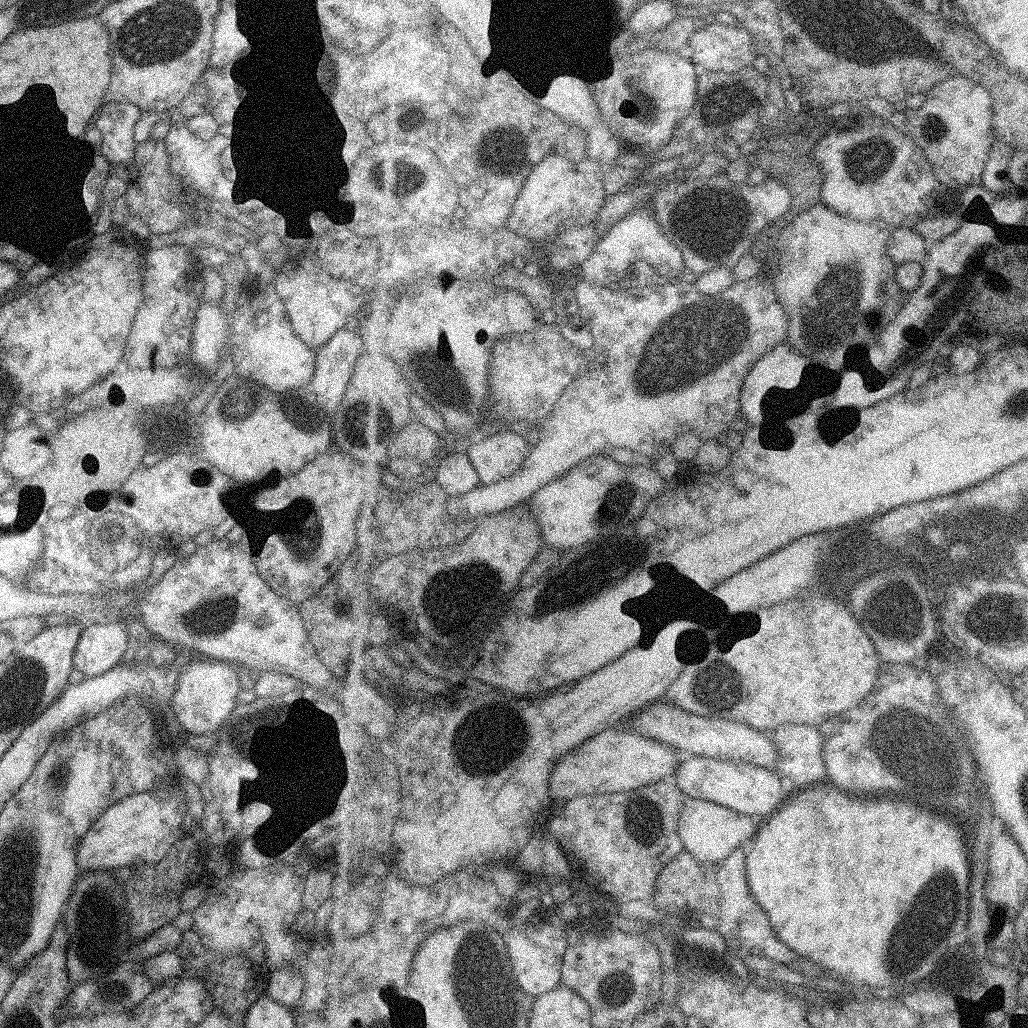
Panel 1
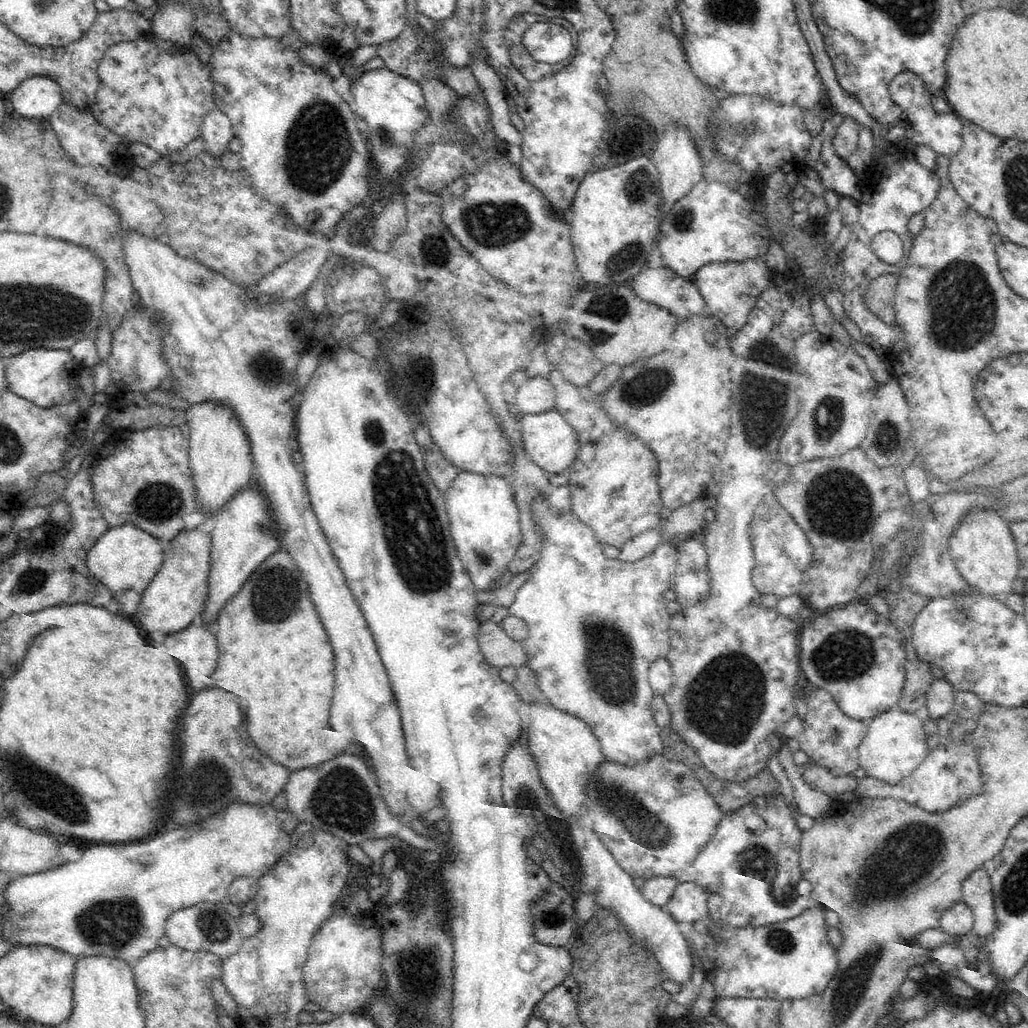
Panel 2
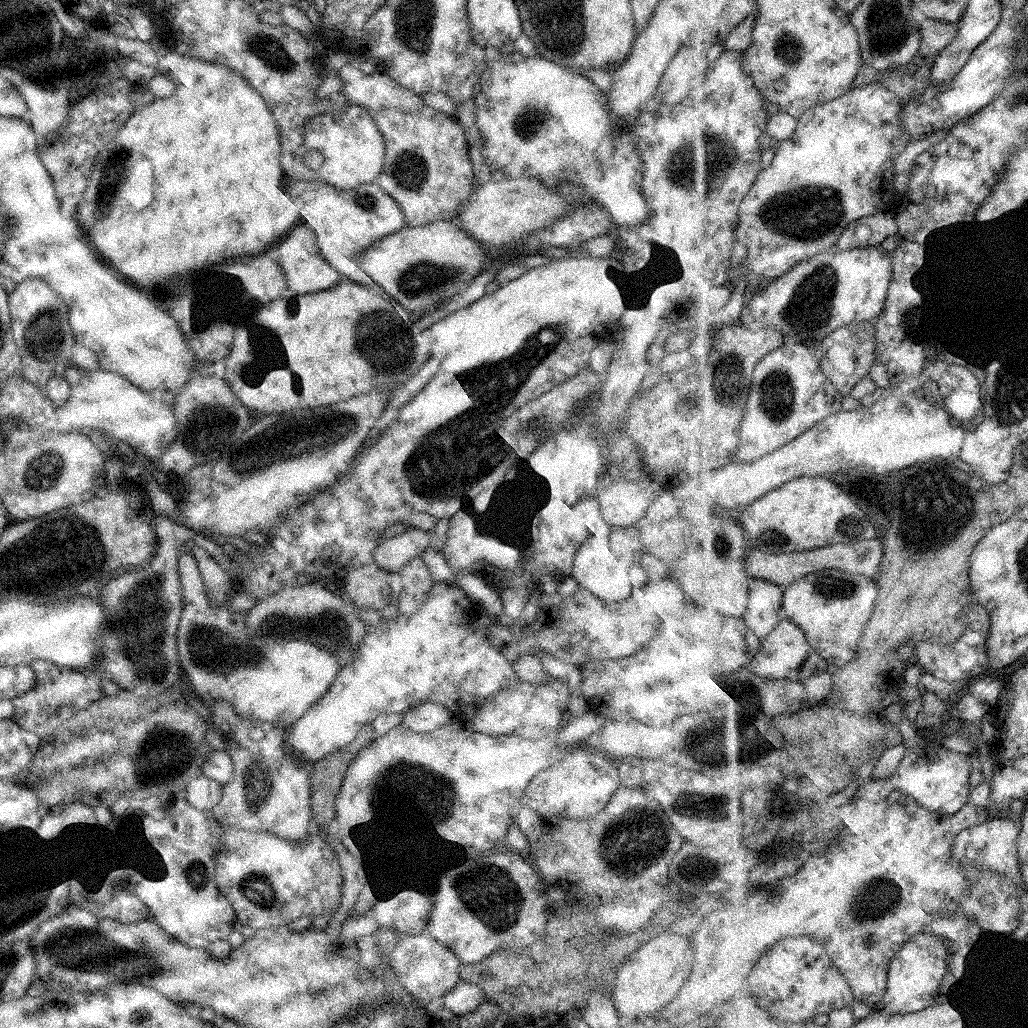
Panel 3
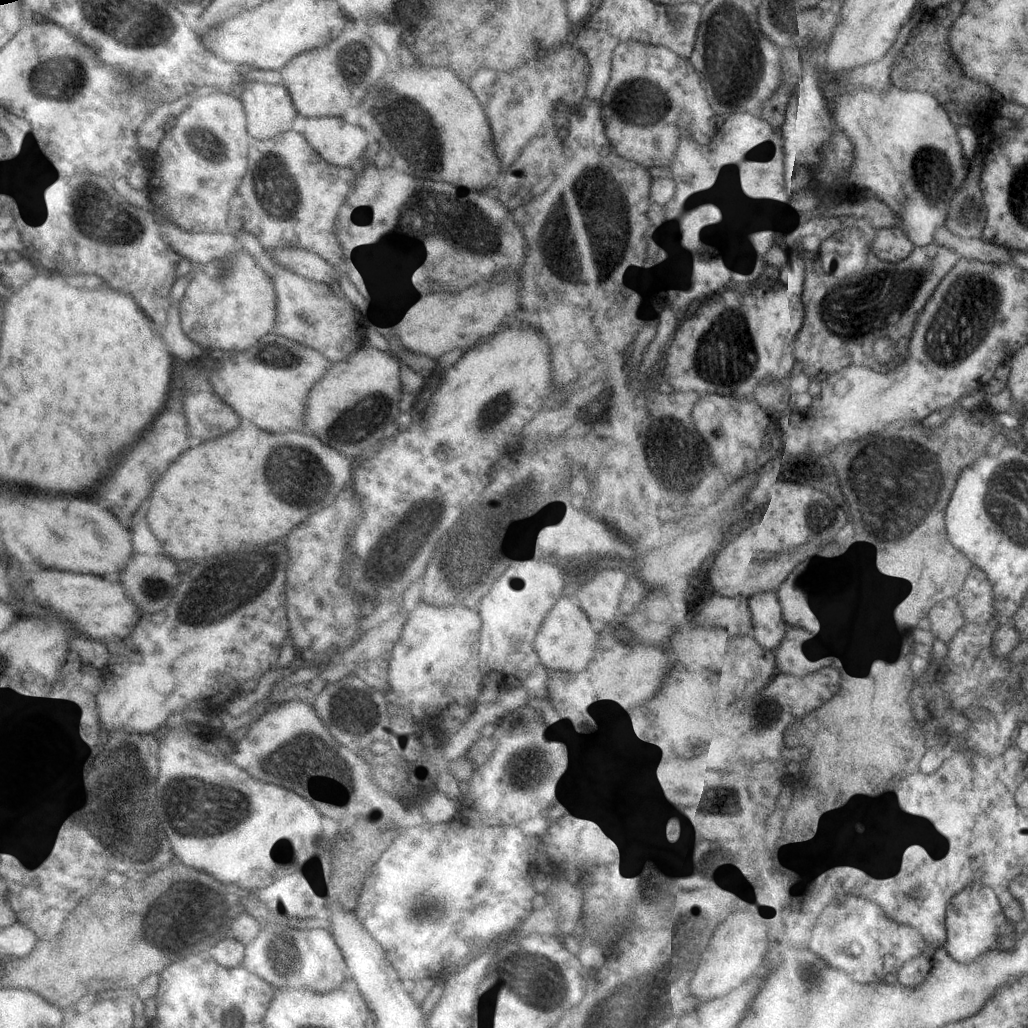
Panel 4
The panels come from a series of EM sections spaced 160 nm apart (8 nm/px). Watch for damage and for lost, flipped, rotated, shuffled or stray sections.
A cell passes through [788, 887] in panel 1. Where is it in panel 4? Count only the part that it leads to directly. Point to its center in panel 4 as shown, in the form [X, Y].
[81, 370]

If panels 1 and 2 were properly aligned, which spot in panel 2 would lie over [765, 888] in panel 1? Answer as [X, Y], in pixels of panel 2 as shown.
[61, 607]

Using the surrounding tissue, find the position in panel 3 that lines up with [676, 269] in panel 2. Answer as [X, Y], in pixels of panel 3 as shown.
[780, 593]

